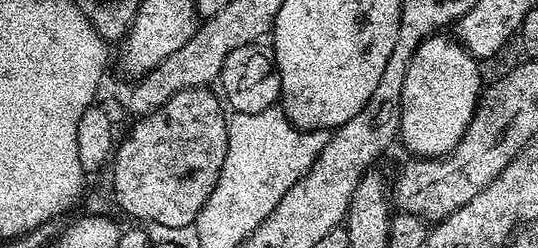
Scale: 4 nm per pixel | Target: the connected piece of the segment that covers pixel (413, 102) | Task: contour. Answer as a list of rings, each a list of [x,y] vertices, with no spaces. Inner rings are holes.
[[[432,36],[415,49],[409,68],[405,72],[403,85],[403,102],[399,106],[398,137],[415,154],[420,154],[423,160],[438,160],[454,150],[456,144],[463,138],[471,117],[475,115],[475,108],[481,101],[481,86],[479,90],[479,70],[476,59],[459,44],[450,42],[443,36]]]

